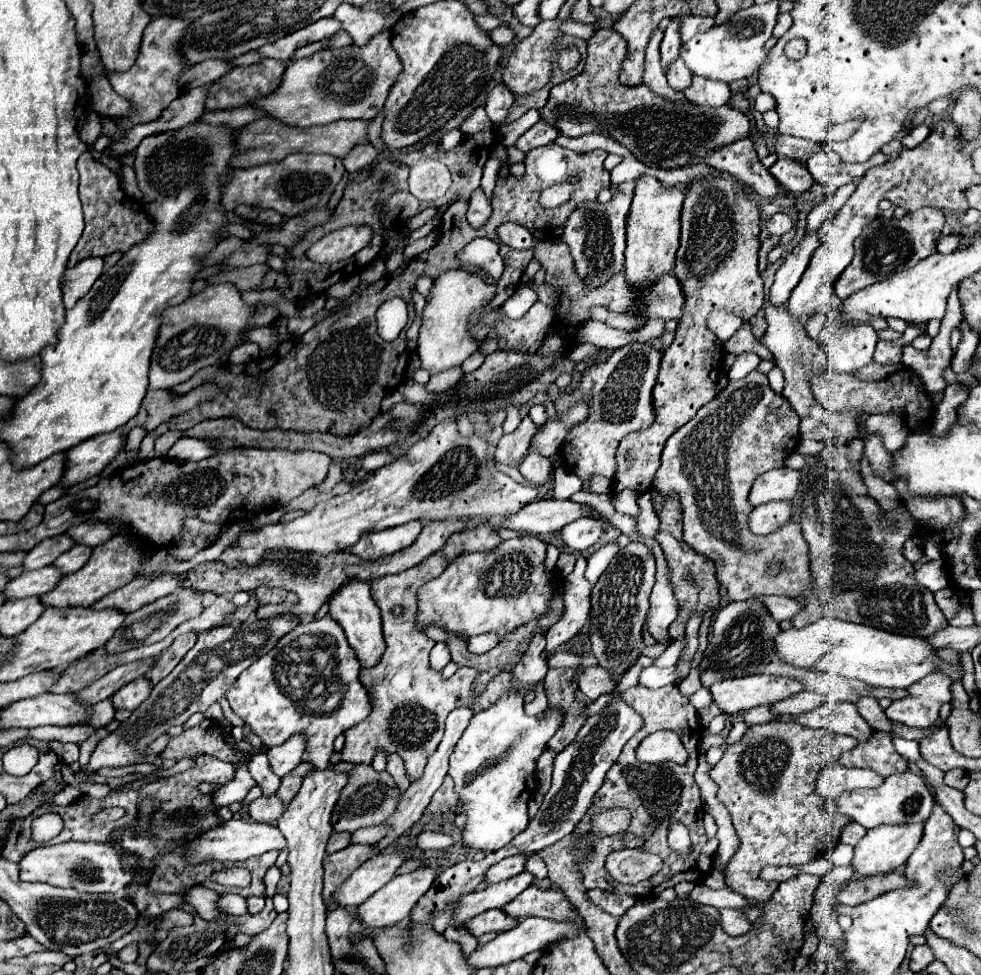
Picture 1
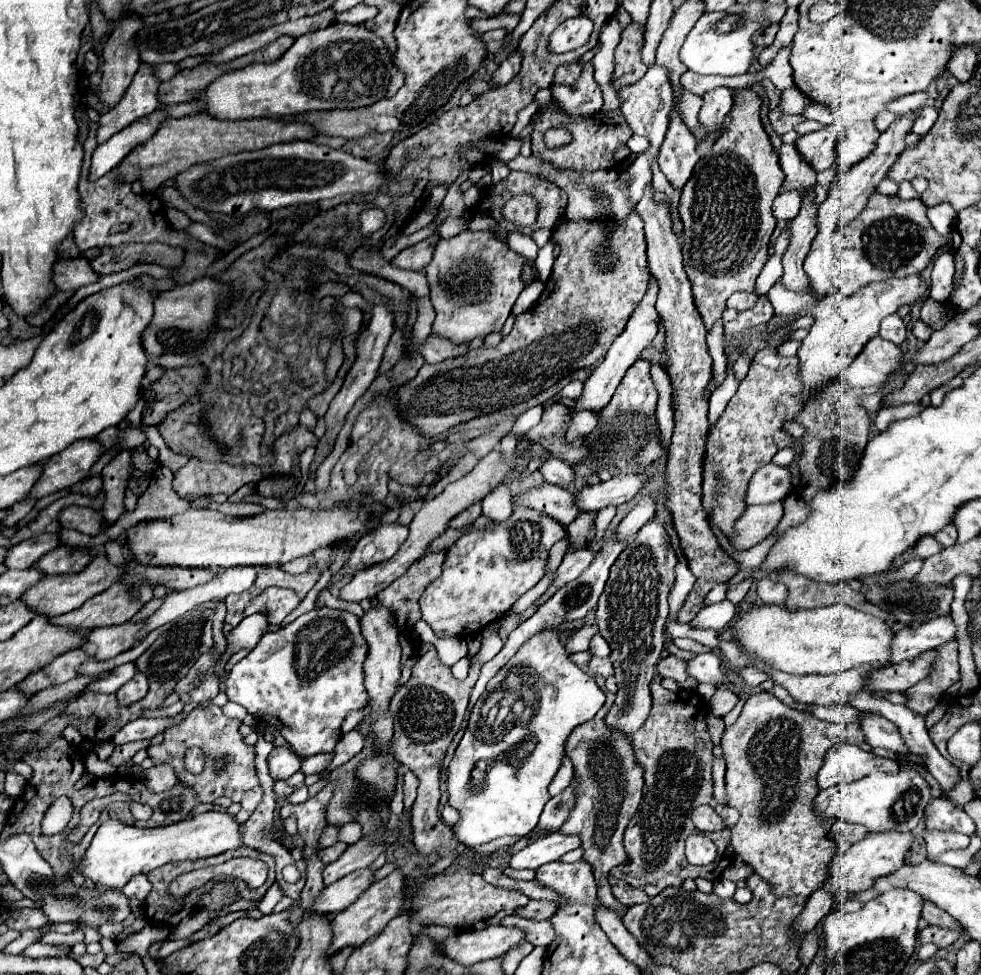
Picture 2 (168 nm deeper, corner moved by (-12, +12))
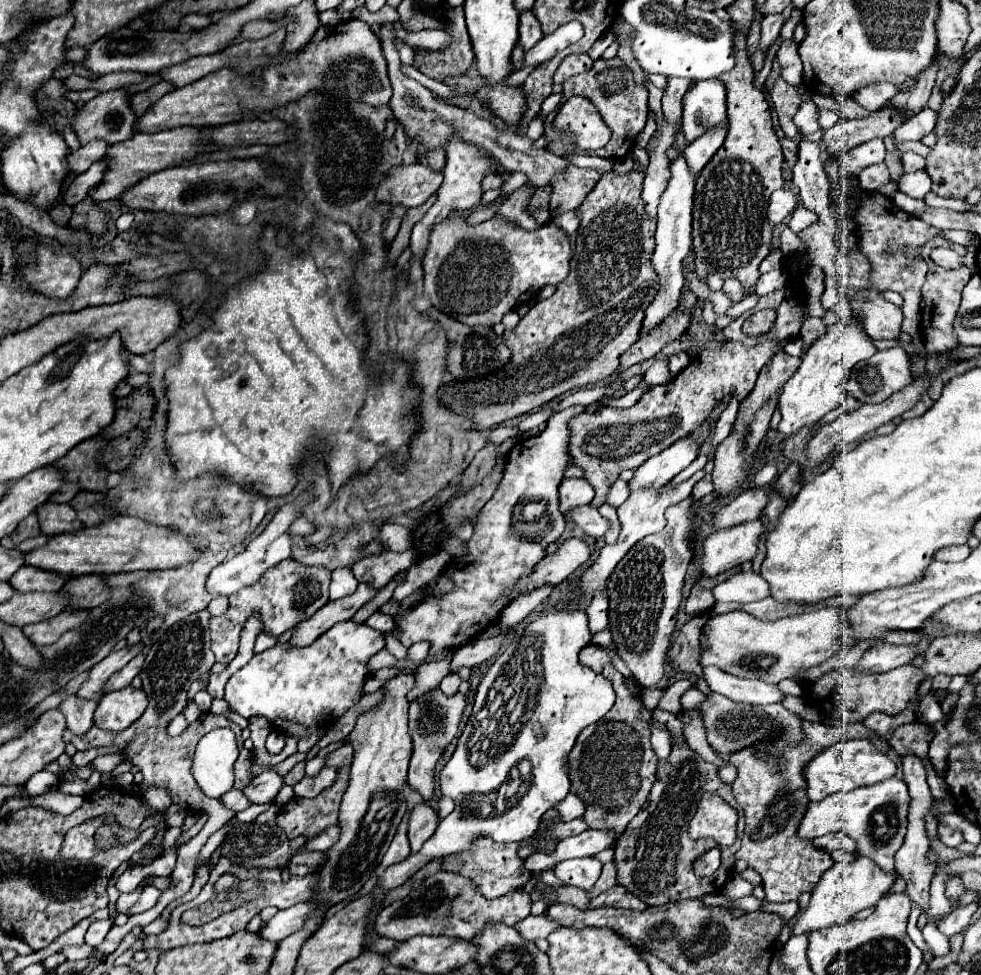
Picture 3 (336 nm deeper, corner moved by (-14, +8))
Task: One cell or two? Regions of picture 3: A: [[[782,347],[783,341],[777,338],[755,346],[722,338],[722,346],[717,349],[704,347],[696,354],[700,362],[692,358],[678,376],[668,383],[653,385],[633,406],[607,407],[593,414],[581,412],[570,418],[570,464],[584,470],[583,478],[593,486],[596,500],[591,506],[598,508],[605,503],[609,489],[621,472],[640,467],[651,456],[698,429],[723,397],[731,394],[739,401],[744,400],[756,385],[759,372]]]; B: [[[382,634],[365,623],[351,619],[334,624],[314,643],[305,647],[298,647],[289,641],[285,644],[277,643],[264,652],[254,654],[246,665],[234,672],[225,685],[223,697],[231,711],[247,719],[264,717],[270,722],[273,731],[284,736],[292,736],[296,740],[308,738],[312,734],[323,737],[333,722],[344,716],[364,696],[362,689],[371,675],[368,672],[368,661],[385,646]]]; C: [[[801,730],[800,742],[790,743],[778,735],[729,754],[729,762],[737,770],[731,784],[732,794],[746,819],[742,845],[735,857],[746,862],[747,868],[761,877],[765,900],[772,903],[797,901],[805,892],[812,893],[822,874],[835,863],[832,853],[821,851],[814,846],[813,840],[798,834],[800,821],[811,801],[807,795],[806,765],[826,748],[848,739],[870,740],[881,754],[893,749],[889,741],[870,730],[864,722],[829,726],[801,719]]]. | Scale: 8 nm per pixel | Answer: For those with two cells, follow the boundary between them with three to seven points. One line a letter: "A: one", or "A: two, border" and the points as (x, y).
A: one
B: one
C: one

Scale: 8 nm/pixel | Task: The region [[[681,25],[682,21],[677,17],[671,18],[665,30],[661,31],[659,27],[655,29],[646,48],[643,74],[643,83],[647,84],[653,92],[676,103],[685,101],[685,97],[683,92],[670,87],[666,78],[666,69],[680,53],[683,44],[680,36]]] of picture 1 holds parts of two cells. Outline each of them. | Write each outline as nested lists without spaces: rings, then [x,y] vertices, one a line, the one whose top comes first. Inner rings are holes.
[[[671,18],[668,27],[663,30],[663,40],[660,43],[661,63],[665,70],[668,64],[675,60],[675,57],[680,53],[682,40],[680,36],[680,27],[682,21],[677,18]]]
[[[657,27],[646,48],[643,83],[647,84],[659,96],[663,96],[667,100],[674,100],[676,103],[681,103],[685,101],[684,94],[670,87],[666,78],[666,70],[661,63],[661,53],[659,50],[661,40],[663,40],[663,31]]]

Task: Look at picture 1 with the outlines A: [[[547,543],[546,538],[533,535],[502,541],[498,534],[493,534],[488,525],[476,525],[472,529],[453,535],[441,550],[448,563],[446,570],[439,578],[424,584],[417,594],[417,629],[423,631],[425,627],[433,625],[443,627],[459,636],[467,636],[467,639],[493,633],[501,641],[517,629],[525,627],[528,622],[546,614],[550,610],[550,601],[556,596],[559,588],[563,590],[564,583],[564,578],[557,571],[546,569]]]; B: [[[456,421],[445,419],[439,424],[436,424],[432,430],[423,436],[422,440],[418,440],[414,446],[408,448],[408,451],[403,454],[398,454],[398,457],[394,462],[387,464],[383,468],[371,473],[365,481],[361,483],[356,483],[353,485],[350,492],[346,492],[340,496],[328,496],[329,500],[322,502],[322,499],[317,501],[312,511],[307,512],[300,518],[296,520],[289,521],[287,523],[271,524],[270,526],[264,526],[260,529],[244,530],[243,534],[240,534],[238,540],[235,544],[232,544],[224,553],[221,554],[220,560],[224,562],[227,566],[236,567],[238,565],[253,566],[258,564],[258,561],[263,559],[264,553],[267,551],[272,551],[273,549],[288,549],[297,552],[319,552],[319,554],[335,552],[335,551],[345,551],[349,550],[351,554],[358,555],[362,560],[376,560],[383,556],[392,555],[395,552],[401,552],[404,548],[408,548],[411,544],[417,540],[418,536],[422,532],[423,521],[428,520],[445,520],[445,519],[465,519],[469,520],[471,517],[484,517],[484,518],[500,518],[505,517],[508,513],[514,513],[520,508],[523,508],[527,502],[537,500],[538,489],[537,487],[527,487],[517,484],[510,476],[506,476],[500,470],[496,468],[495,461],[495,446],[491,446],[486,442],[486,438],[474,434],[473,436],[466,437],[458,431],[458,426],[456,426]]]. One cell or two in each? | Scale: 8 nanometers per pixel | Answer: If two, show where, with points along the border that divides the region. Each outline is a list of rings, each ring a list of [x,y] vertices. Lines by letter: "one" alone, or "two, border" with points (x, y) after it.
A: two, border (502, 541), (491, 550), (461, 553), (448, 564)
B: two, border (422, 521), (420, 519), (412, 519), (391, 527), (369, 531), (363, 534), (348, 549)

